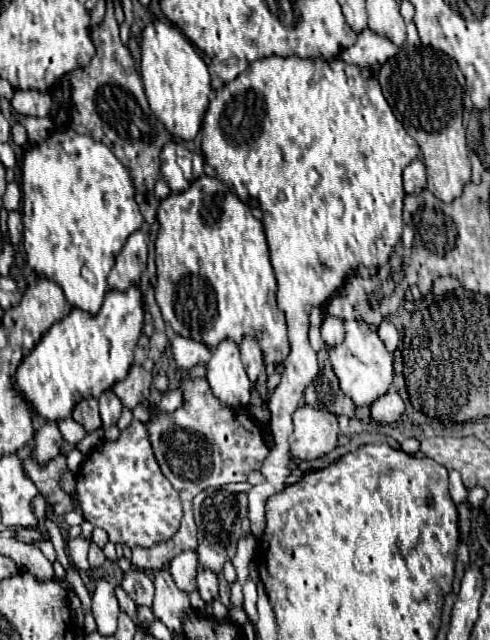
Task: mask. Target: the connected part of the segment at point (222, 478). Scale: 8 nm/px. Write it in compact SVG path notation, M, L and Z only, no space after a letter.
M183 379L181 389L185 393L185 403L175 413L159 413L159 407L149 405L147 439L151 441L155 459L163 471L163 475L171 481L173 489L181 495L183 521L179 531L159 545L139 549L131 549L131 561L139 569L157 571L171 563L171 559L183 549L197 551L197 526L193 515L193 497L203 489L221 487L227 483L237 483L247 479L247 471L259 469L269 449L263 441L263 433L259 425L255 425L247 413L247 409L231 409L219 403L213 397L205 379Z

